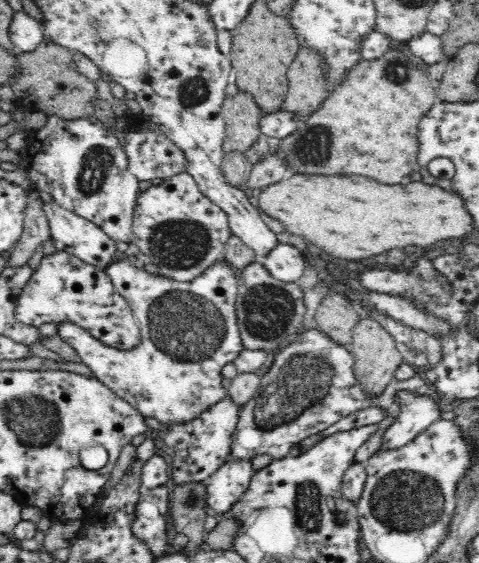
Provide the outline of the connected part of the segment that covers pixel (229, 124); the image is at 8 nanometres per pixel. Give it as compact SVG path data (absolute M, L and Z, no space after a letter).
M251 94L228 96L222 103L221 114L225 121L225 154L245 152L258 141L262 111Z

